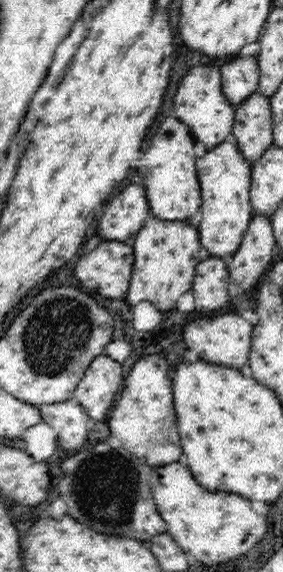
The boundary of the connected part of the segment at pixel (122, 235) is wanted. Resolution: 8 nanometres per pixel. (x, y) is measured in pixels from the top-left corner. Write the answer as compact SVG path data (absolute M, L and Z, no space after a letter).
M140 181L126 182L107 202L94 229L104 240L130 242L150 215L150 200Z

